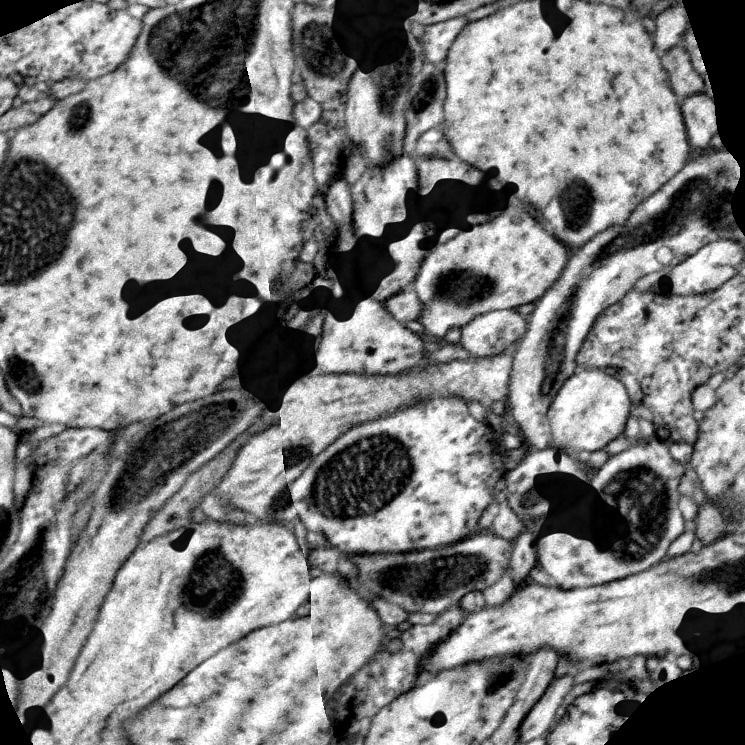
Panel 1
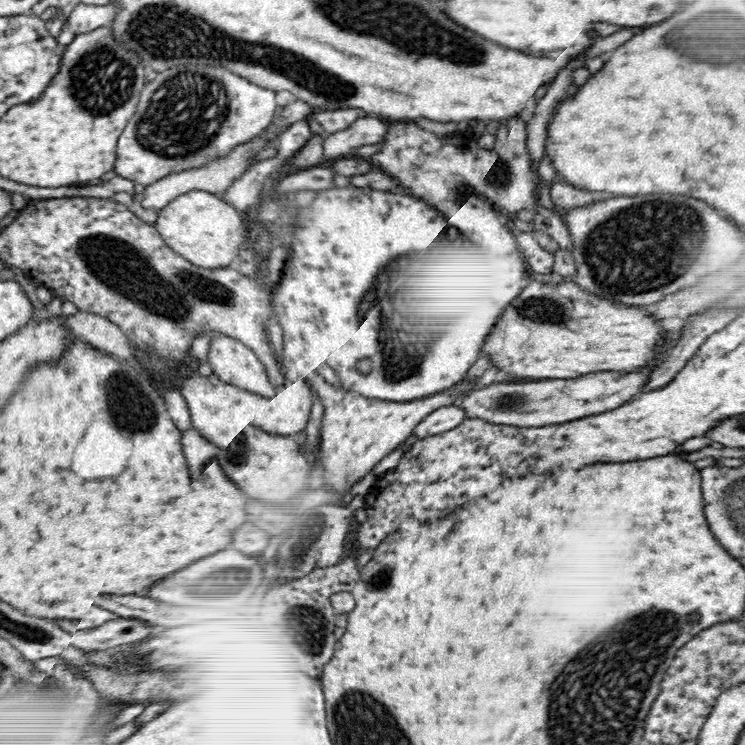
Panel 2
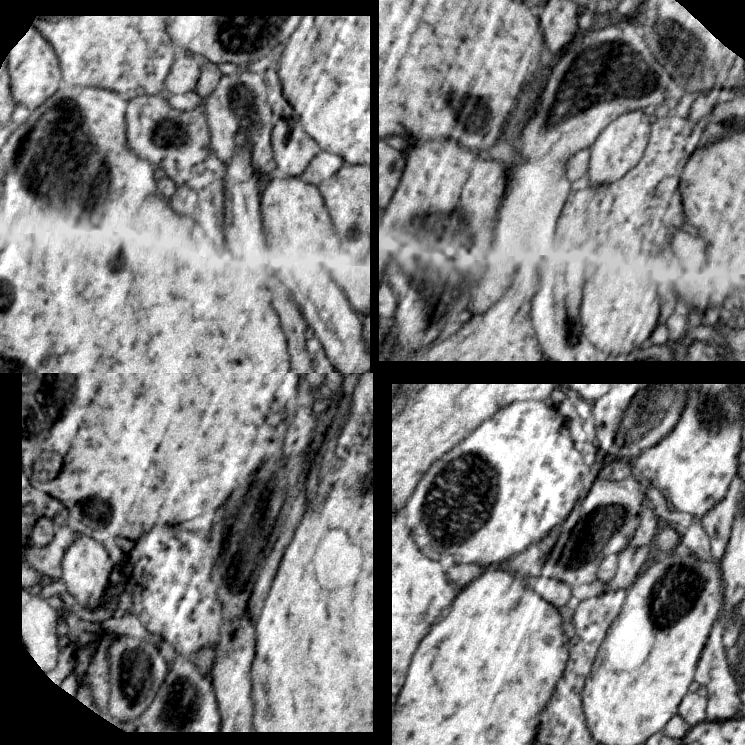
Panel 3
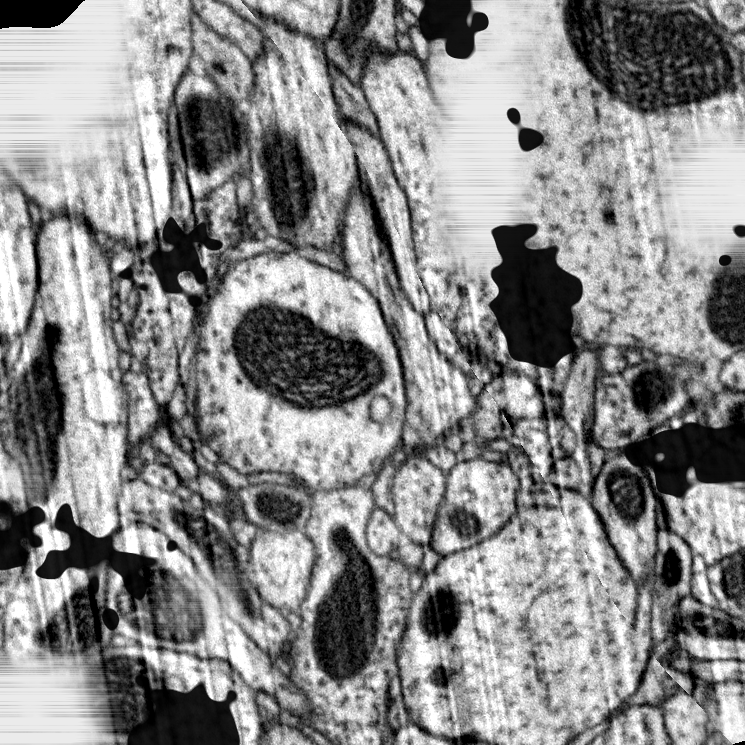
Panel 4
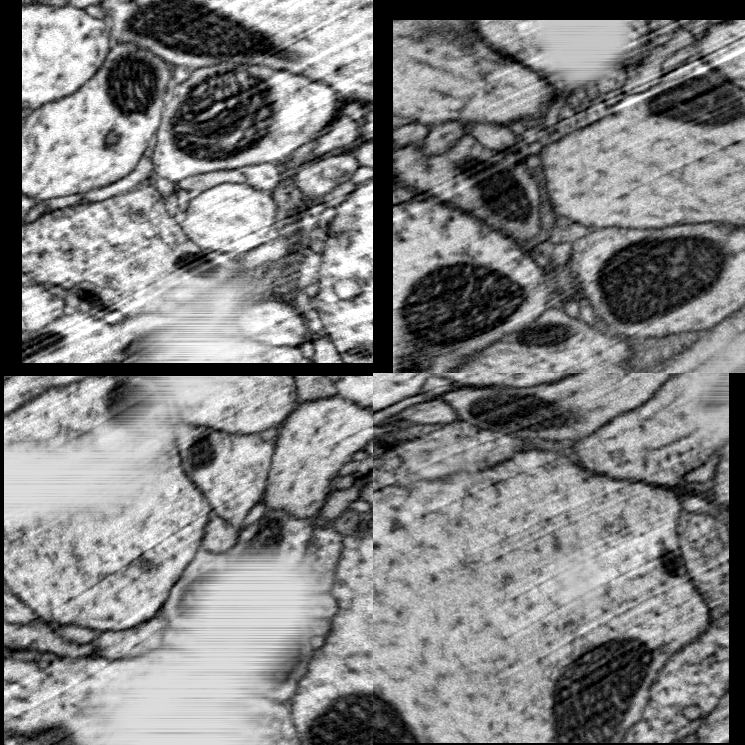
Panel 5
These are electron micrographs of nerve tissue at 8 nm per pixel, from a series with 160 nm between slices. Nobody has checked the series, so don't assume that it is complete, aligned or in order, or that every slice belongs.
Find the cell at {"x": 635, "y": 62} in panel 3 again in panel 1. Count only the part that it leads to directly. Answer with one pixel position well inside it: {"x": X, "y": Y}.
{"x": 707, "y": 199}

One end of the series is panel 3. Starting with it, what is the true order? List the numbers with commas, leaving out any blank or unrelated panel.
3, 1, 5, 2, 4

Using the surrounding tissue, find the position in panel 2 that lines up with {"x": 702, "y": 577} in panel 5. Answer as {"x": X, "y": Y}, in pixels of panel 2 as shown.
{"x": 727, "y": 534}

